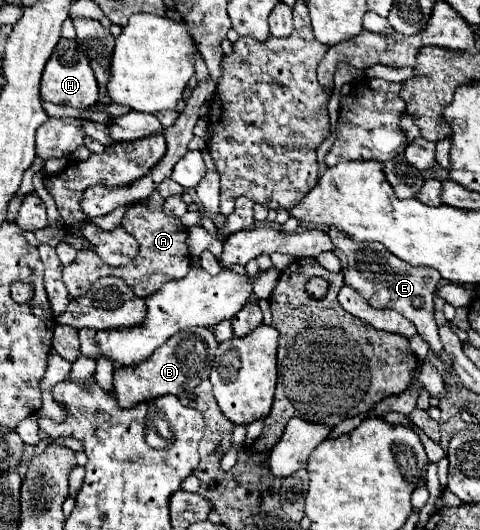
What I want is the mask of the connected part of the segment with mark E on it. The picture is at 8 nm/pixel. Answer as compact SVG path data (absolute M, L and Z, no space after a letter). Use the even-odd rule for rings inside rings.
M330 228L328 236L336 244L338 250L342 250L348 256L348 272L344 274L344 282L350 284L354 290L358 290L374 308L388 308L400 312L404 318L414 322L418 328L418 334L430 344L434 354L442 354L442 344L438 338L438 326L434 320L434 292L438 290L440 272L434 268L412 268L410 264L404 264L404 260L396 260L390 252L384 252L382 244L372 242L354 242L348 240L342 232L336 232L336 228Z

